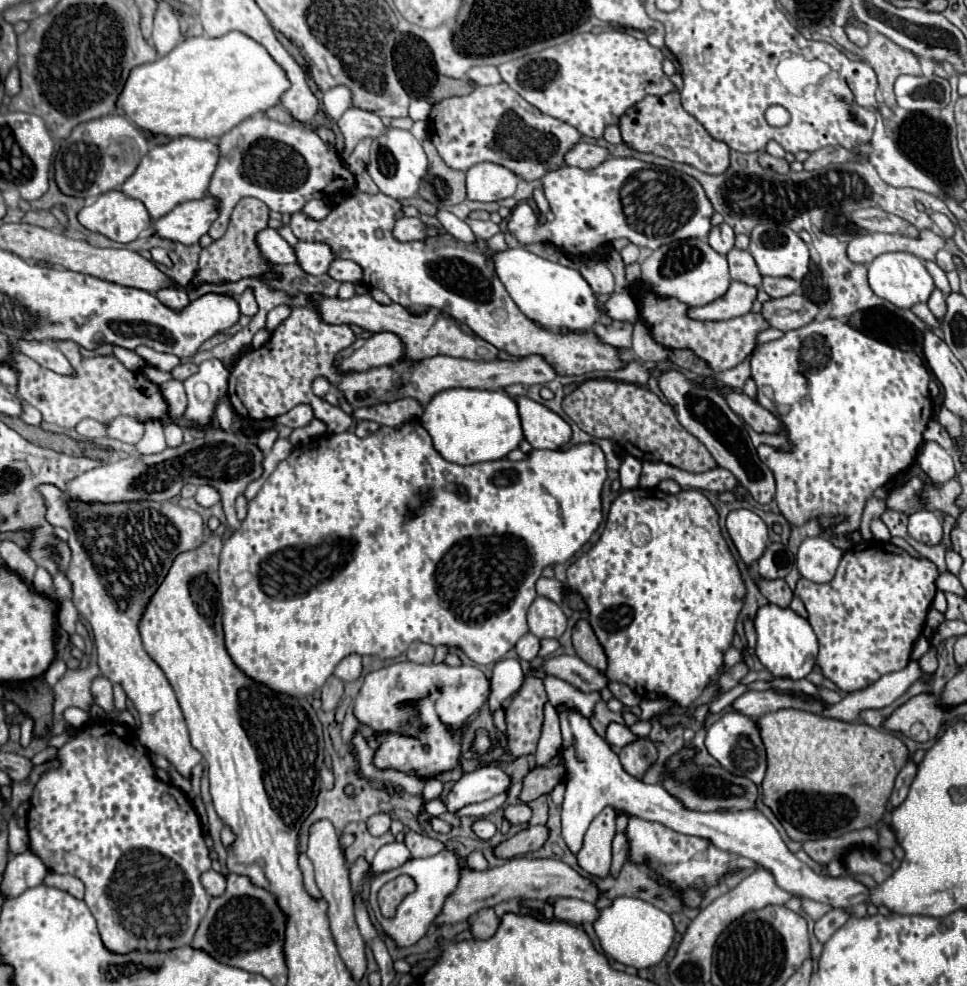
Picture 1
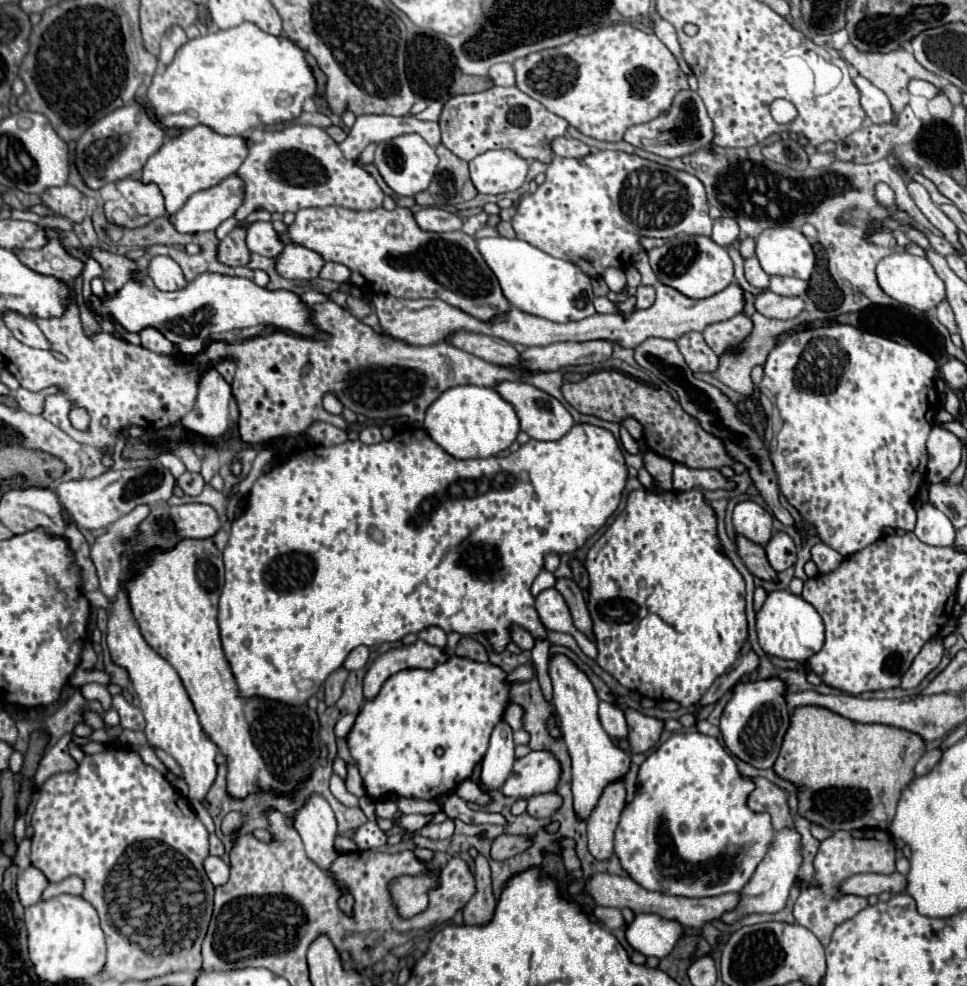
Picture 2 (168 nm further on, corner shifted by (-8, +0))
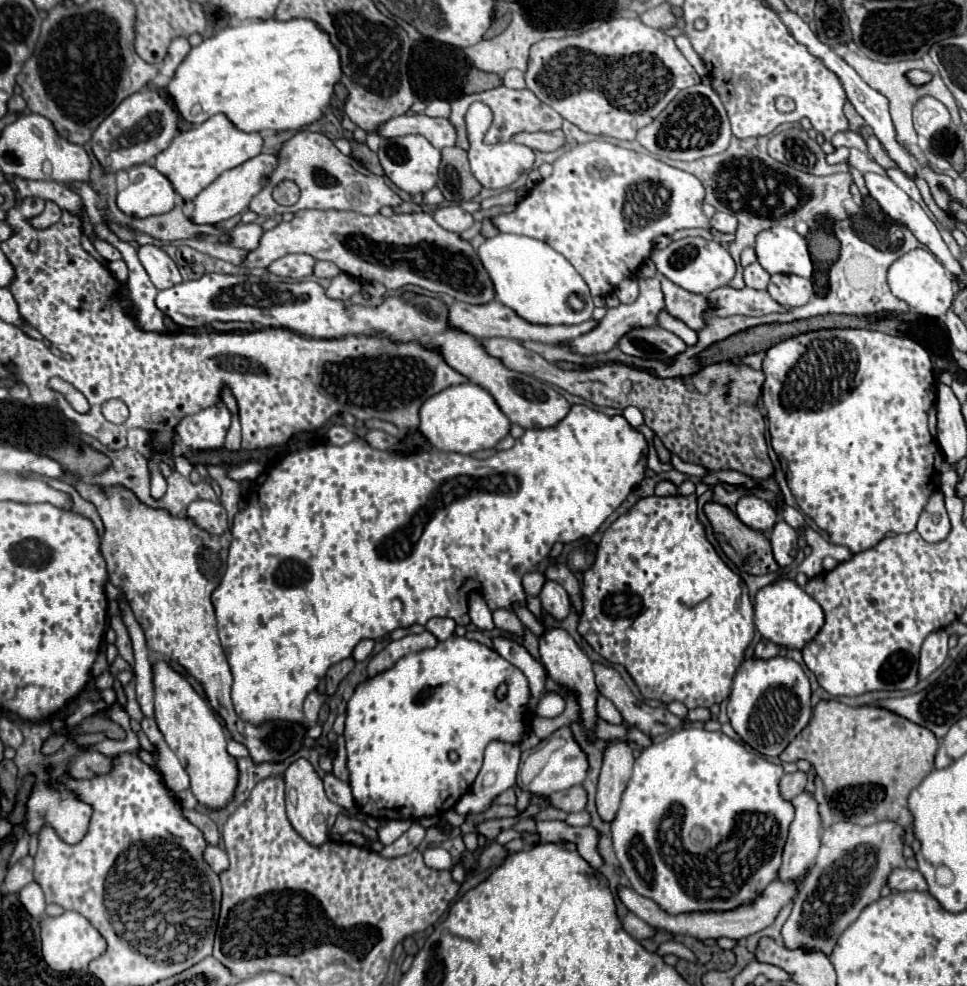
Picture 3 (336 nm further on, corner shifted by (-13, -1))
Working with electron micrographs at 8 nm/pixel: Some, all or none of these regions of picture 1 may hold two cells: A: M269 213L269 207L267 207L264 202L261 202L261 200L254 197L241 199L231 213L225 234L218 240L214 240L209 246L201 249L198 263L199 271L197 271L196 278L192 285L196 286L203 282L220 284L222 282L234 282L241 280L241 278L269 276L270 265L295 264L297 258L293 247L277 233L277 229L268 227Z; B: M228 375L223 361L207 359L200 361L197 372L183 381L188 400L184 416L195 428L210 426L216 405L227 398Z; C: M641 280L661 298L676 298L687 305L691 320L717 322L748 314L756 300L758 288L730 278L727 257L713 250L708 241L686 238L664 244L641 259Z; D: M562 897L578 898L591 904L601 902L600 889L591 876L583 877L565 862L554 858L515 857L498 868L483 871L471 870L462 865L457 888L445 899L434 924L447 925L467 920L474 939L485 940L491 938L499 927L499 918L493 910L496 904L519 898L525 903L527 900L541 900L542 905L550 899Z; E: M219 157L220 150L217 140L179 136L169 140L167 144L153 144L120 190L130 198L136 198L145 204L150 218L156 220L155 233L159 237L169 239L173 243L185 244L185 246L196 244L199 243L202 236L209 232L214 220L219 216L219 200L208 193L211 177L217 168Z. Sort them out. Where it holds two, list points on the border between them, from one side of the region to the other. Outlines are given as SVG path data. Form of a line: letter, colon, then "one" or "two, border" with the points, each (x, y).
A: two, border (267, 227), (265, 226), (260, 229), (253, 236), (253, 241), (260, 255), (270, 264)
B: one
C: two, border (731, 280), (728, 287), (719, 297), (702, 305), (690, 305), (688, 307)
D: two, border (492, 907), (478, 909), (471, 913), (467, 919)
E: two, border (207, 193), (203, 197), (177, 203), (168, 212), (155, 219)

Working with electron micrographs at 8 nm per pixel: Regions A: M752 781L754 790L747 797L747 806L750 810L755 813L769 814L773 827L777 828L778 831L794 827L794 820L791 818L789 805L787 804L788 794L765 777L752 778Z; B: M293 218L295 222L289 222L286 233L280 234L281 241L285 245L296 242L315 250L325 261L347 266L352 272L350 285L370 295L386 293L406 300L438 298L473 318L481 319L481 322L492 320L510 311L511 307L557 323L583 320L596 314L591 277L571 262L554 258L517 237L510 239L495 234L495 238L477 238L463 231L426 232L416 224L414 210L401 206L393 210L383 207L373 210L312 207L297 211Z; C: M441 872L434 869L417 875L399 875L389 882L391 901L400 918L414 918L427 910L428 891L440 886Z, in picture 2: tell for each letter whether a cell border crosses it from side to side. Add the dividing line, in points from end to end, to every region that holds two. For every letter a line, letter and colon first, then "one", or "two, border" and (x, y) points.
A: one
B: two, border (477, 238), (475, 245), (478, 251), (496, 277), (504, 297), (512, 306)
C: one

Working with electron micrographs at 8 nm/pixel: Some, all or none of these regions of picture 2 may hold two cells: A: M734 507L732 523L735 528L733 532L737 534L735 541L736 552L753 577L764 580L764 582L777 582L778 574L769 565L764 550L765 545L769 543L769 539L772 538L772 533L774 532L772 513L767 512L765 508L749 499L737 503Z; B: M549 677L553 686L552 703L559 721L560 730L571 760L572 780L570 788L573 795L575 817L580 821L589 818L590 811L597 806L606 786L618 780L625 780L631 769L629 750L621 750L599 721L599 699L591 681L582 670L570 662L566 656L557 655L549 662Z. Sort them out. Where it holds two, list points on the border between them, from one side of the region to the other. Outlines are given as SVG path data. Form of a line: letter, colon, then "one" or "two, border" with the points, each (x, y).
A: two, border (737, 535), (743, 535), (763, 547)
B: one

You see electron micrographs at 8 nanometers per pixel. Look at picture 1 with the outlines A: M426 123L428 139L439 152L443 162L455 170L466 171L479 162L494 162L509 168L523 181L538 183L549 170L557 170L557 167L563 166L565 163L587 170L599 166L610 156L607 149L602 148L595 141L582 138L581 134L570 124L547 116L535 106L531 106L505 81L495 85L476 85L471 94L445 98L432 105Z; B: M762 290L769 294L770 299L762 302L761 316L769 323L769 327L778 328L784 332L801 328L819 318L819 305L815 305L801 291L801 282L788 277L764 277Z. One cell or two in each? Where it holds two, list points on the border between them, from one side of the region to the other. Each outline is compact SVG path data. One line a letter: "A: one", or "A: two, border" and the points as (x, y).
A: two, border (584, 139), (577, 141), (564, 154), (563, 158), (566, 162)
B: two, border (799, 291), (784, 295), (770, 299)

